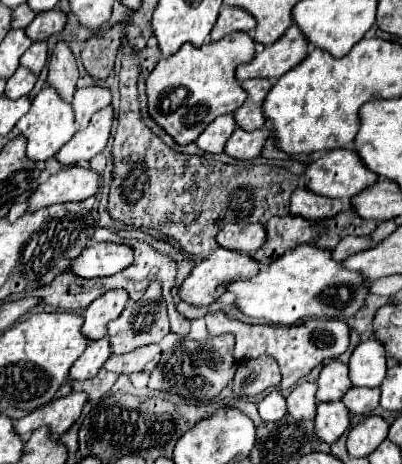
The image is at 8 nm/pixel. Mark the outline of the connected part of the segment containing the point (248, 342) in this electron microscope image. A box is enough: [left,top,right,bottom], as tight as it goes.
[206,311,350,389]

